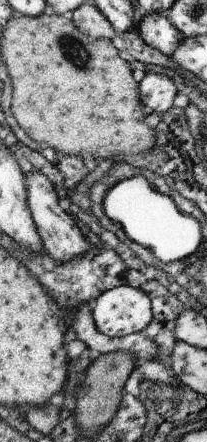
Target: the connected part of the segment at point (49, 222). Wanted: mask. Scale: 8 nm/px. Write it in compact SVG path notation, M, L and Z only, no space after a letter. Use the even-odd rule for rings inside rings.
M26 173L24 175L24 183L26 183L26 193L28 193L28 205L34 217L34 223L38 227L38 233L42 235L44 241L44 251L50 259L54 259L56 265L66 265L78 257L82 257L84 253L88 253L92 249L92 245L88 243L88 239L78 231L76 223L70 219L70 215L66 215L60 207L58 207L58 199L60 195L54 193L54 187L50 185L50 181L46 181L46 177L42 173Z

